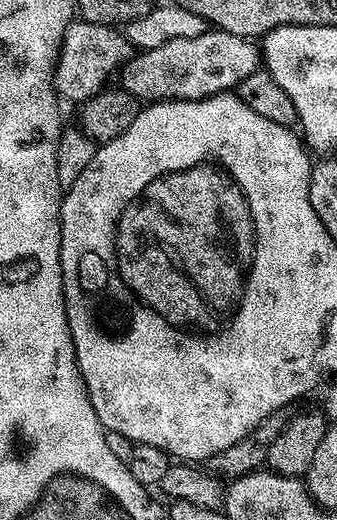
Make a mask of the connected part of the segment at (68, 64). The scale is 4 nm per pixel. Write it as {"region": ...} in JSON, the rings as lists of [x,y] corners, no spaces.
{"region":[[[70,23],[58,48],[58,61],[52,76],[54,90],[63,100],[71,99],[75,105],[81,105],[103,90],[109,84],[106,82],[110,74],[113,71],[115,74],[131,55],[132,48],[121,30],[105,23]]]}

